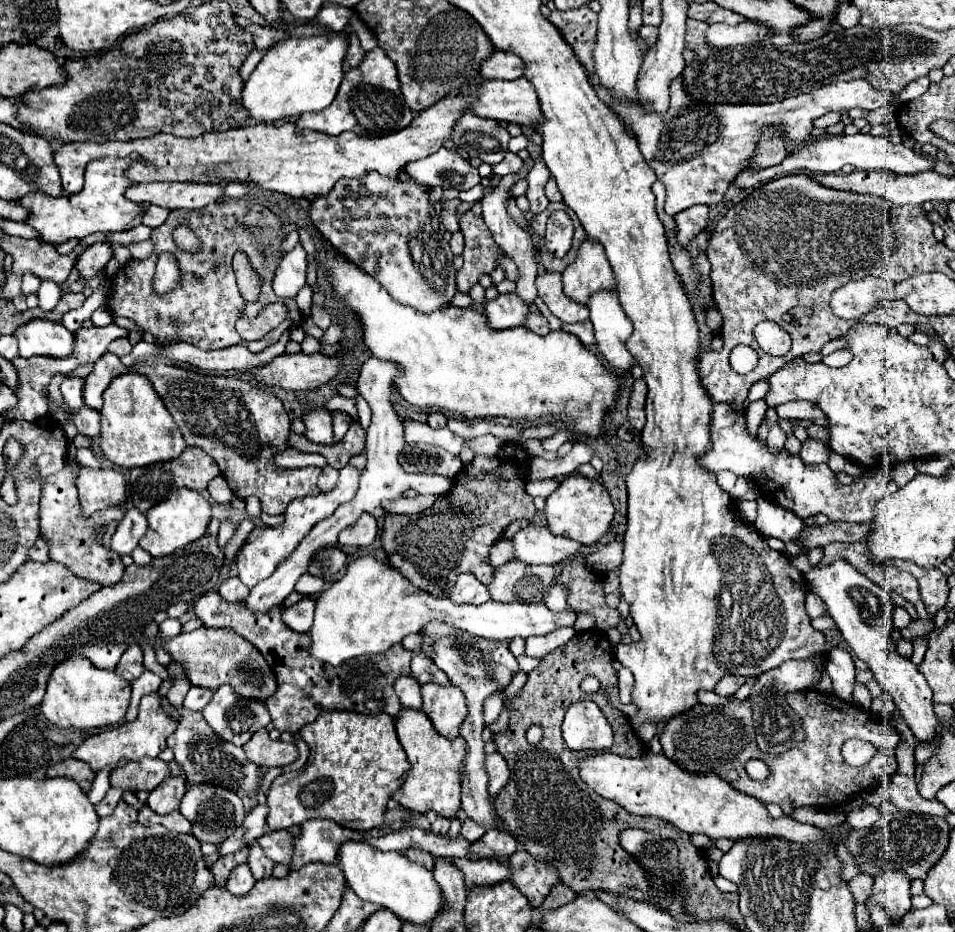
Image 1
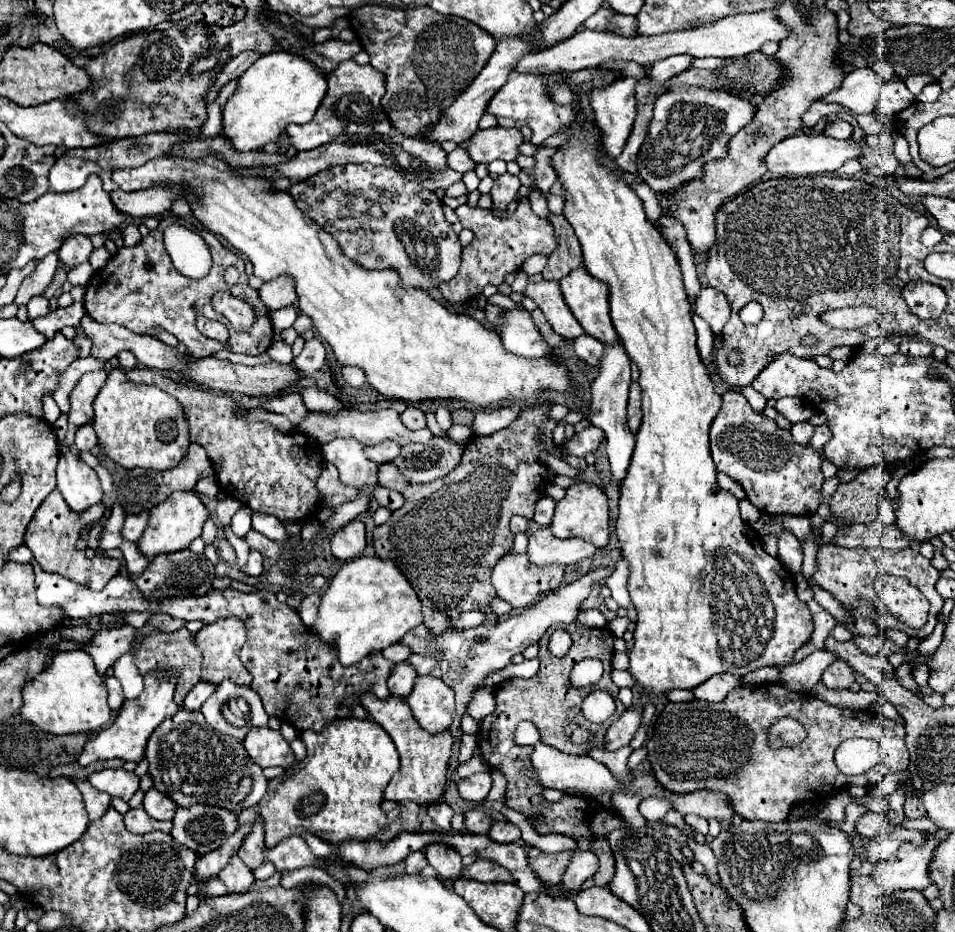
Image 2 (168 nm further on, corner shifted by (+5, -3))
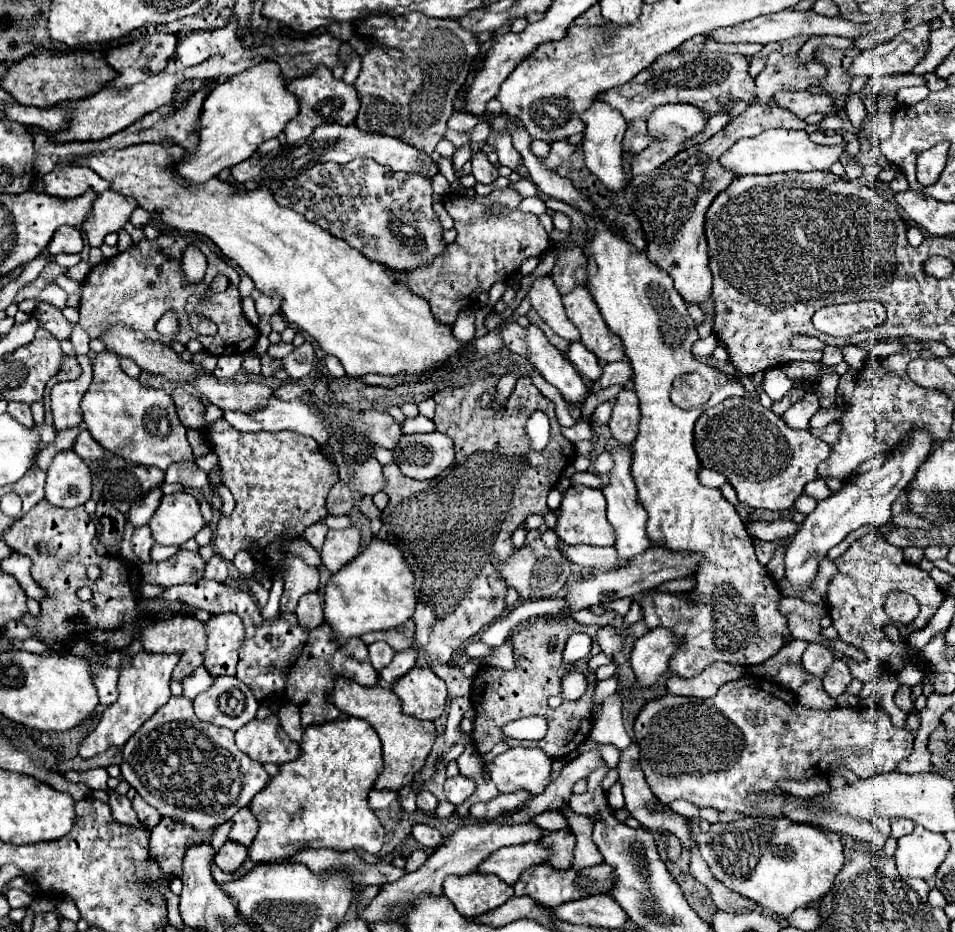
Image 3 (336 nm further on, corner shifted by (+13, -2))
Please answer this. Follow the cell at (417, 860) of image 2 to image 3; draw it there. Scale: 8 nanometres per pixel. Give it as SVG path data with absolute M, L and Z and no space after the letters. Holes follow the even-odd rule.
M414 850L410 856L408 856L408 864L406 864L406 870L412 872L416 868L420 868L420 864L424 864L424 860L428 860L428 854L424 850Z

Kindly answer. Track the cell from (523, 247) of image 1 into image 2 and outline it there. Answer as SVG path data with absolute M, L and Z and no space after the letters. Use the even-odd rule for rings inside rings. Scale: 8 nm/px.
M504 173L500 177L494 179L494 185L492 185L492 191L490 191L490 197L492 197L492 205L496 211L504 213L508 209L508 203L516 199L516 193L520 189L520 179L510 175L510 173Z

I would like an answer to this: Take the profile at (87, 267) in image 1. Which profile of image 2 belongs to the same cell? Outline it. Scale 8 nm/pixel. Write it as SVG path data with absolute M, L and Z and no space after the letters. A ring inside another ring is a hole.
M72 235L72 237L68 237L68 239L64 241L64 245L60 247L58 255L60 255L60 261L72 269L72 267L76 267L76 265L88 263L92 251L94 251L94 245L92 245L90 237Z

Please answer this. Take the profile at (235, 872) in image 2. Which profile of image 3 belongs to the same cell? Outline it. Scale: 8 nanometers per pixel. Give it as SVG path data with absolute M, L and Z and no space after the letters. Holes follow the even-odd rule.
M226 840L226 844L220 848L220 852L214 858L214 862L224 872L236 872L244 860L246 860L246 848L232 840Z

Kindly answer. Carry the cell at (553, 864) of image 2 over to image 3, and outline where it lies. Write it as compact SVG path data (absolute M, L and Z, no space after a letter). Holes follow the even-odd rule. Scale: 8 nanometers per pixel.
M568 828L550 832L548 836L542 838L542 844L552 850L552 858L548 864L552 864L554 868L560 868L560 870L566 870L572 866L576 836Z

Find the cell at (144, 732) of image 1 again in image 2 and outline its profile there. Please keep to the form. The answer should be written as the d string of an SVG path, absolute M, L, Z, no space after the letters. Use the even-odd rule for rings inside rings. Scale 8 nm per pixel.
M152 673L144 675L144 691L134 701L124 701L122 713L118 713L116 721L98 733L94 739L90 739L84 745L82 755L78 757L78 763L82 767L94 763L94 761L106 761L106 759L124 759L124 761L142 761L144 759L144 747L148 743L148 737L154 733L154 729L168 717L174 717L174 713L180 709L174 703L174 681L158 681Z

